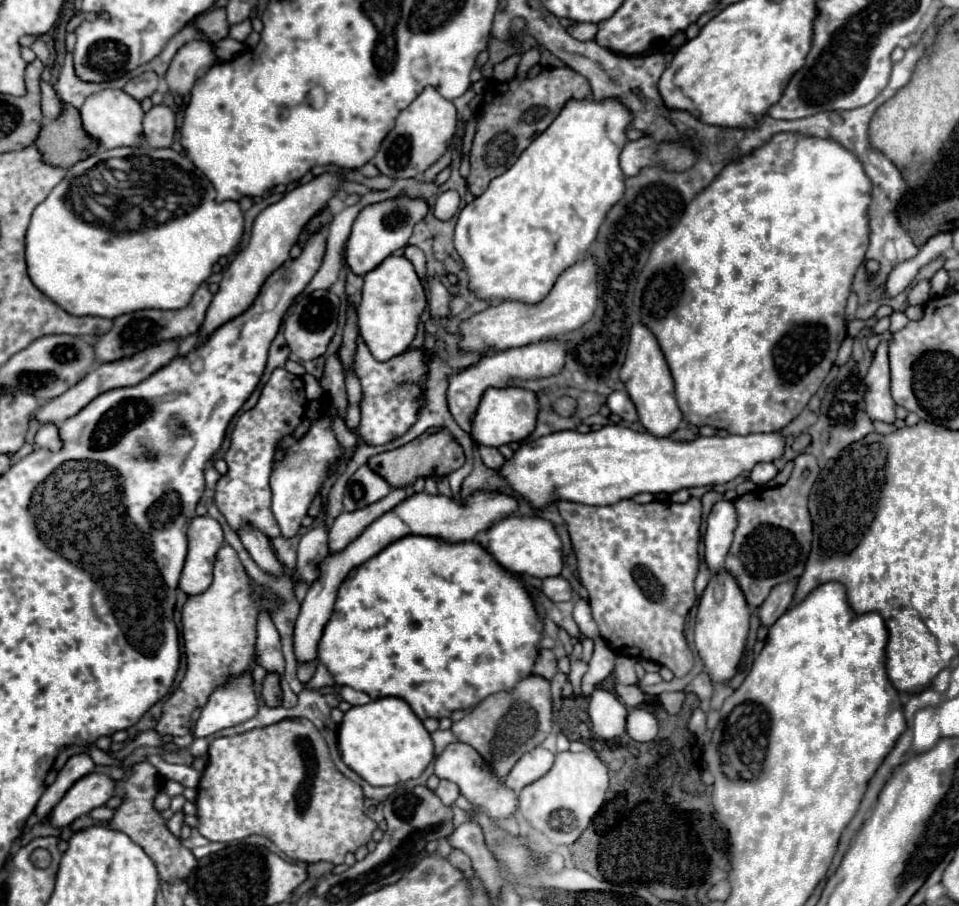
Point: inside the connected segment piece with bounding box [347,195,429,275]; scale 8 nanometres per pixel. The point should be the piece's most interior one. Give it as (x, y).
(381, 228)

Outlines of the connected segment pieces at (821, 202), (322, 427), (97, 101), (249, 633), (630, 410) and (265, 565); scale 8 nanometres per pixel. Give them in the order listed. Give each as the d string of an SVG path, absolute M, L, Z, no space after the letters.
M777 133L769 143L755 149L751 155L745 155L739 163L727 165L721 175L687 205L677 227L661 241L657 241L645 269L641 271L641 277L637 279L635 293L639 297L639 321L651 329L665 355L675 381L677 403L687 423L695 427L711 425L715 429L725 429L731 435L771 433L783 429L787 423L791 423L793 417L803 411L811 395L821 387L823 379L833 367L837 349L847 337L843 313L847 297L851 293L853 275L863 263L869 245L869 191L871 181L865 175L863 165L851 151L843 149L839 143L819 137L807 137L801 133Z
M325 413L319 421L315 421L309 429L309 433L303 439L293 439L291 435L287 435L281 441L283 447L289 449L289 453L285 455L285 459L281 463L275 463L273 475L271 475L271 491L273 491L273 501L271 501L271 511L275 515L275 521L281 529L281 537L289 539L295 537L301 525L301 519L307 515L307 507L313 501L313 497L319 493L323 481L327 479L327 471L329 467L343 459L343 447L339 445L339 441L335 439L333 431L331 431L331 417L329 413Z
M103 89L99 93L93 93L85 99L83 107L79 109L83 119L83 129L87 135L95 137L103 147L135 147L141 141L143 135L143 109L141 103L133 97L129 97L121 89Z
M223 545L216 555L213 583L207 591L191 595L181 611L187 671L179 683L179 689L163 703L163 715L155 727L161 735L187 735L193 709L203 707L213 689L219 687L229 675L239 675L249 669L255 657L257 637L257 607L249 593L251 579L245 573L235 549Z
M615 391L607 397L607 407L611 409L611 413L619 415L625 421L637 421L637 411L635 405L631 403L629 395L625 391Z
M243 527L243 529L239 531L239 537L241 537L245 549L249 551L249 555L253 557L253 561L255 561L265 573L269 573L269 575L273 575L273 577L281 577L281 575L283 575L285 567L281 565L281 561L277 559L275 551L271 549L269 539L267 539L261 531L257 531L257 529L253 529L253 527Z

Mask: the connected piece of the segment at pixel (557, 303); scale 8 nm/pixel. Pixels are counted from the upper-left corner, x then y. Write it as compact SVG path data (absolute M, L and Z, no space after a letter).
M593 257L583 259L581 263L571 265L561 273L561 277L555 281L549 295L537 303L537 305L523 305L513 301L503 301L497 305L489 305L485 311L475 313L473 317L459 323L459 351L465 353L485 353L489 349L505 351L513 347L523 347L531 343L539 343L543 339L561 337L569 331L579 329L585 325L597 307L597 261Z

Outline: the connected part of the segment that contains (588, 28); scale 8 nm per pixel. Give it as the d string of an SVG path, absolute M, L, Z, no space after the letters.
M573 23L571 27L567 27L569 35L579 39L579 41L591 41L597 33L597 25L595 23Z

